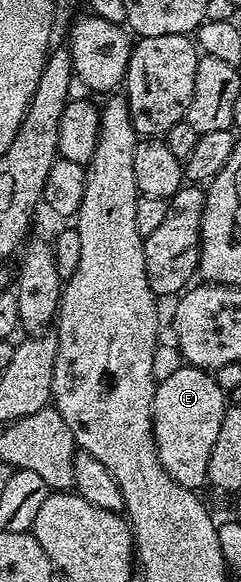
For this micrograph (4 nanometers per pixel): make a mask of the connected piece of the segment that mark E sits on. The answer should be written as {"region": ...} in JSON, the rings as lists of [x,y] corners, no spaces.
{"region":[[[183,367],[157,384],[152,404],[156,450],[162,459],[162,467],[166,467],[168,474],[179,485],[196,491],[200,484],[203,486],[207,482],[210,451],[214,451],[214,439],[218,439],[218,427],[222,427],[225,408],[225,390],[218,387],[211,372]]]}

